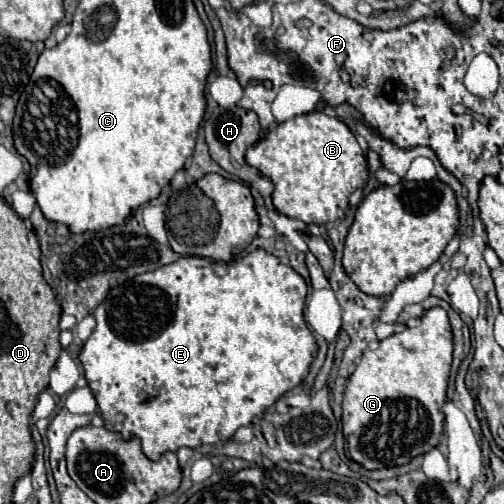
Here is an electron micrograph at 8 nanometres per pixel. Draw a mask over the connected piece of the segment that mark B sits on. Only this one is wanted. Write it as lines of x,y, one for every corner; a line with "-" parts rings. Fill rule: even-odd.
323,110
313,111
313,113
305,113
305,115
297,115
293,119
287,119
283,123
277,123
273,117
273,123
263,129
265,137
259,139
255,145
251,145
247,149
247,163
257,167
263,175
267,175
273,185
273,205
279,213
291,217
291,219
299,219
303,223
329,223
329,221
337,221
345,217
345,209
349,207
349,195
355,189
365,187
367,179
369,179
369,163
363,155
363,149
359,147
355,135
351,133
351,129
339,121
337,117
329,117
325,115

